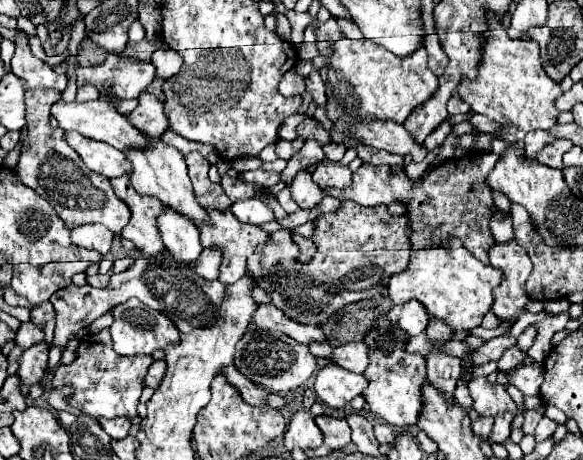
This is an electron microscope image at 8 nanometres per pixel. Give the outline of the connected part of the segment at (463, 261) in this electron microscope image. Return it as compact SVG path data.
M455 239L447 247L411 251L409 267L389 281L389 297L395 305L417 299L431 317L443 321L453 331L463 331L481 325L485 313L493 305L493 289L501 283L501 277L501 271L483 265Z

